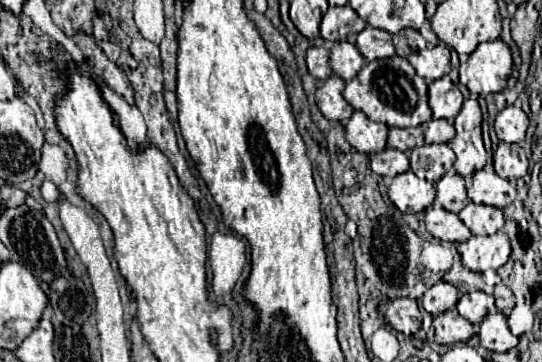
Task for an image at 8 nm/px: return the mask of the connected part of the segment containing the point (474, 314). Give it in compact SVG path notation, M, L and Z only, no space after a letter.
M471 291L465 293L459 301L457 301L457 311L461 317L465 317L467 321L481 323L483 317L489 313L489 309L495 307L495 301L491 295L483 293L483 291Z

